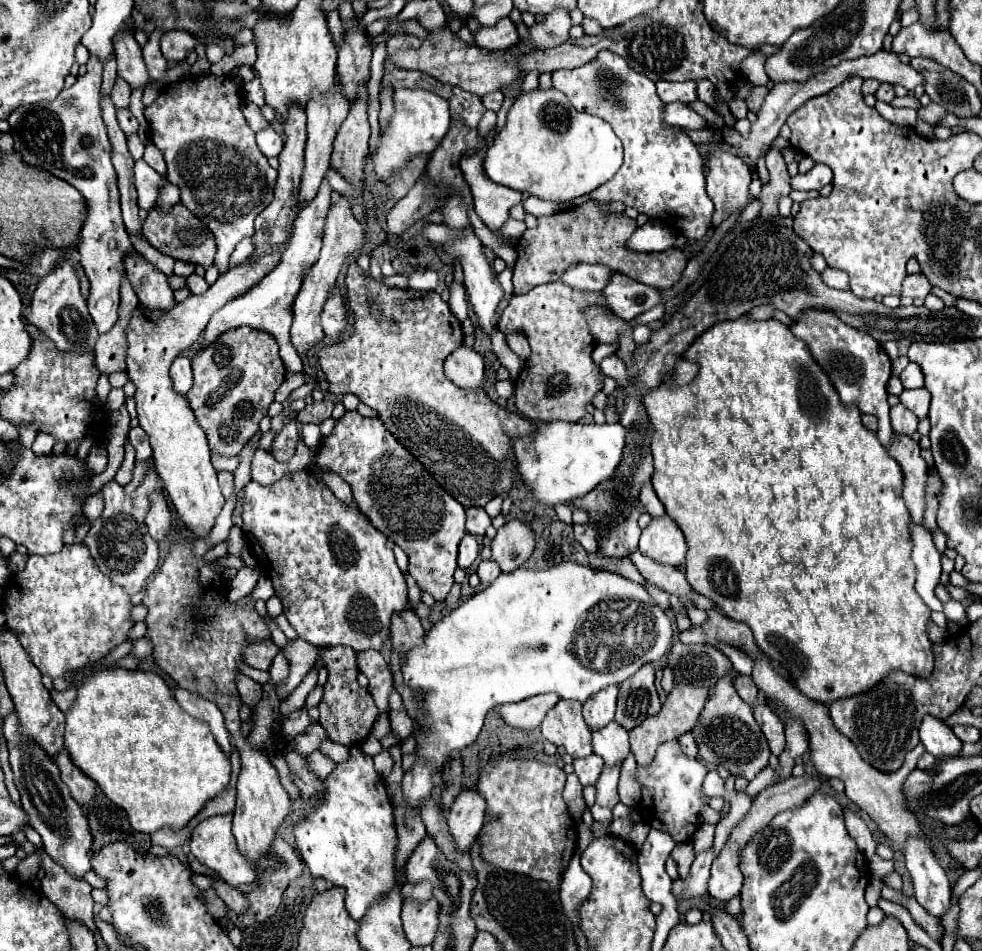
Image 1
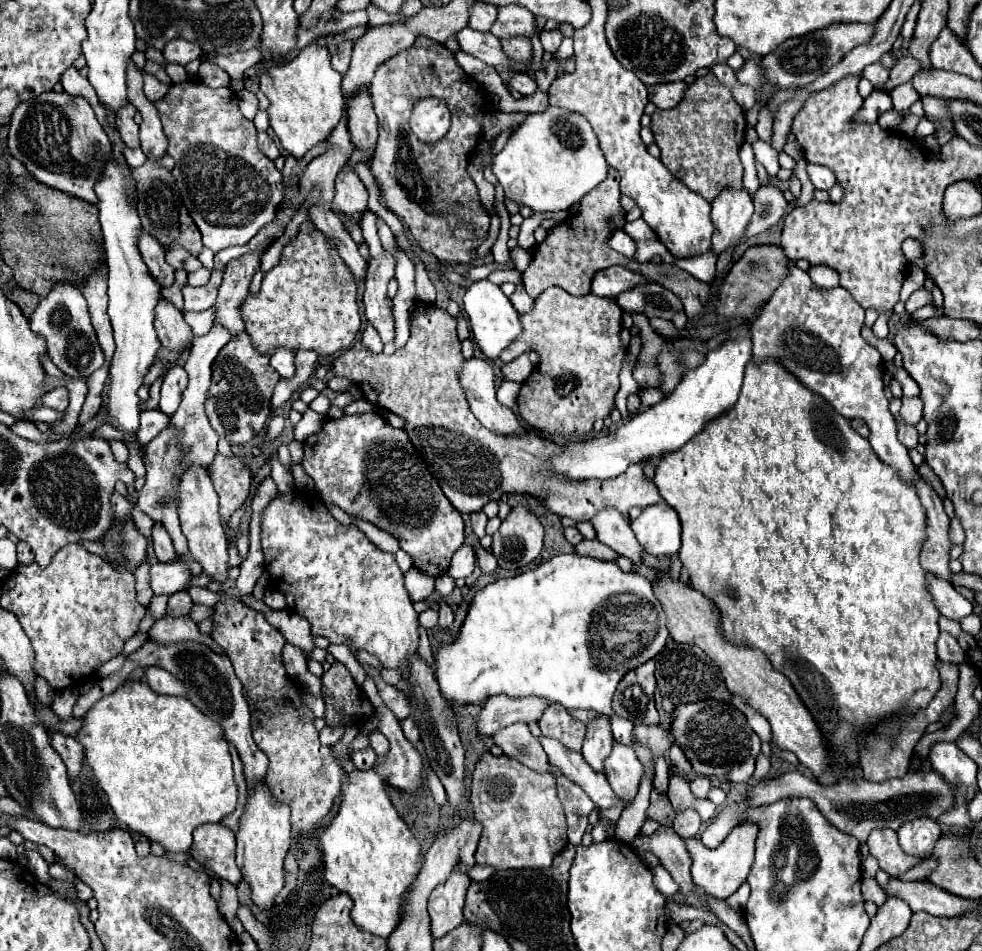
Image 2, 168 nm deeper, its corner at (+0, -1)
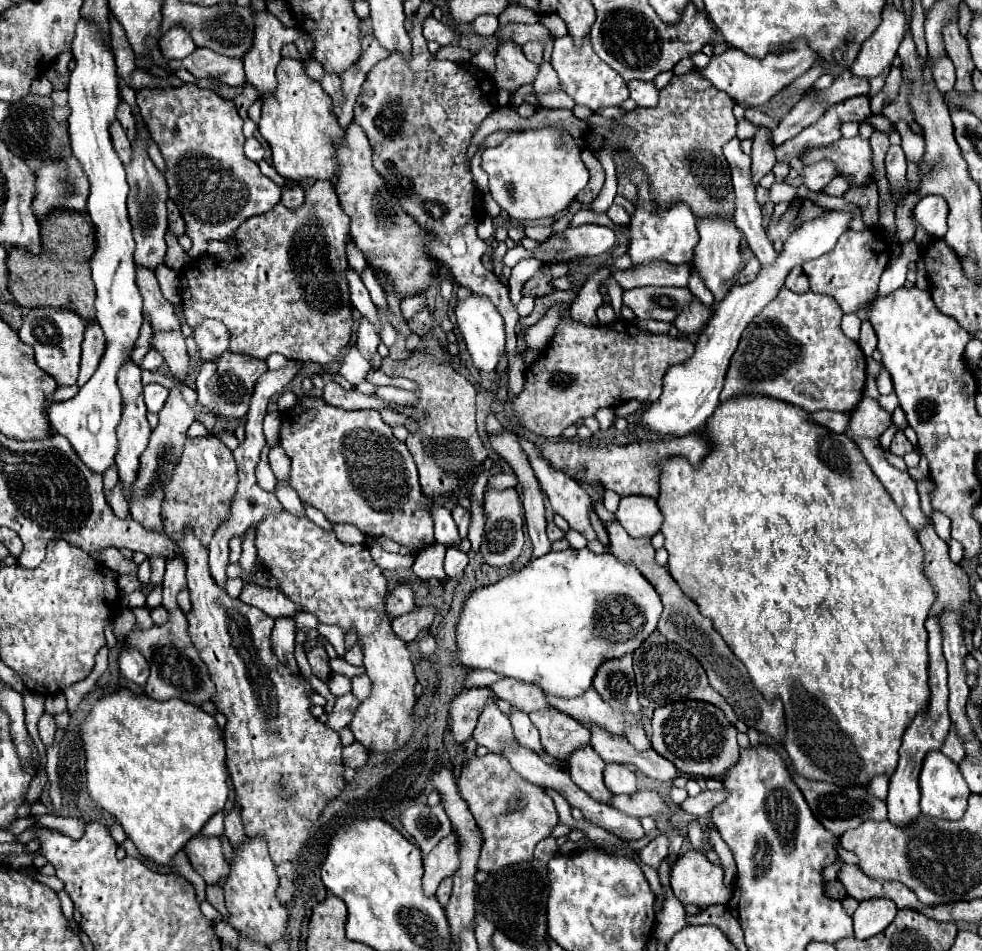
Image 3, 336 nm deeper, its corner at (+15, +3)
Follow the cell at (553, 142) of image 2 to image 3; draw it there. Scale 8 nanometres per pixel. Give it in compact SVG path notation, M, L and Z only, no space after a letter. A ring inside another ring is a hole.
M561 125L509 133L501 145L483 149L481 167L489 175L491 197L515 219L545 219L561 213L589 181L575 139Z

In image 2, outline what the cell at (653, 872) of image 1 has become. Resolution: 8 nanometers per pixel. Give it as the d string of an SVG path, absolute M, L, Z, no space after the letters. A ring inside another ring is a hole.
M654 867L652 869L652 875L654 875L654 885L658 887L658 891L662 891L666 897L672 897L680 887L676 887L676 881L672 879L672 875L662 867Z

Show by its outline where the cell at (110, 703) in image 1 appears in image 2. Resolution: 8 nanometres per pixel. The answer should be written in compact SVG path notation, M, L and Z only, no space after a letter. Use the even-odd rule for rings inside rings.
M128 683L96 703L86 713L84 723L76 739L82 743L86 761L108 795L112 811L132 831L160 843L166 851L188 851L192 831L198 825L218 823L234 811L238 791L228 751L230 743L224 739L220 723L208 719L188 699L156 695L146 683Z

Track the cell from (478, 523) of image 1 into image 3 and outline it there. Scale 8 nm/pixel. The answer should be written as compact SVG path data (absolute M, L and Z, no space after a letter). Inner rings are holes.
M455 505L453 507L453 519L455 519L457 527L459 527L459 535L465 539L467 537L467 529L471 525L471 513L467 509L463 509L461 505Z

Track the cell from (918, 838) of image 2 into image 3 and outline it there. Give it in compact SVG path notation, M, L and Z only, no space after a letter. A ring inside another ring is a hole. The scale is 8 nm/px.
M937 615L929 617L925 621L927 633L929 633L929 687L931 687L931 697L929 697L929 705L925 711L921 711L913 723L907 727L905 735L903 735L903 745L899 749L899 765L895 769L895 773L891 775L891 783L889 783L889 795L887 795L887 807L889 807L889 815L887 819L897 825L897 827L905 827L909 823L913 823L919 817L919 771L921 771L921 763L923 757L933 751L939 749L947 737L951 719L949 719L949 711L947 711L947 663L941 651L941 631L937 627Z

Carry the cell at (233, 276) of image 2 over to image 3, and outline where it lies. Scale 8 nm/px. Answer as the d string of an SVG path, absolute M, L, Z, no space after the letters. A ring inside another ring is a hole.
M203 319L193 329L193 335L195 335L195 343L197 343L199 351L201 351L203 361L205 359L211 359L211 357L217 357L217 355L221 355L223 351L229 349L231 333L217 319Z

